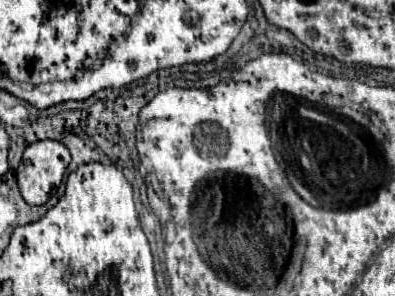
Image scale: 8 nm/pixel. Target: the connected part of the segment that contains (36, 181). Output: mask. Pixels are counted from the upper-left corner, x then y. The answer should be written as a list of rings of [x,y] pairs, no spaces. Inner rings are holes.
[[[41,140],[27,146],[23,160],[31,160],[31,164],[21,162],[17,168],[21,196],[29,206],[41,206],[49,200],[51,188],[61,186],[71,154],[67,146],[57,140]]]

